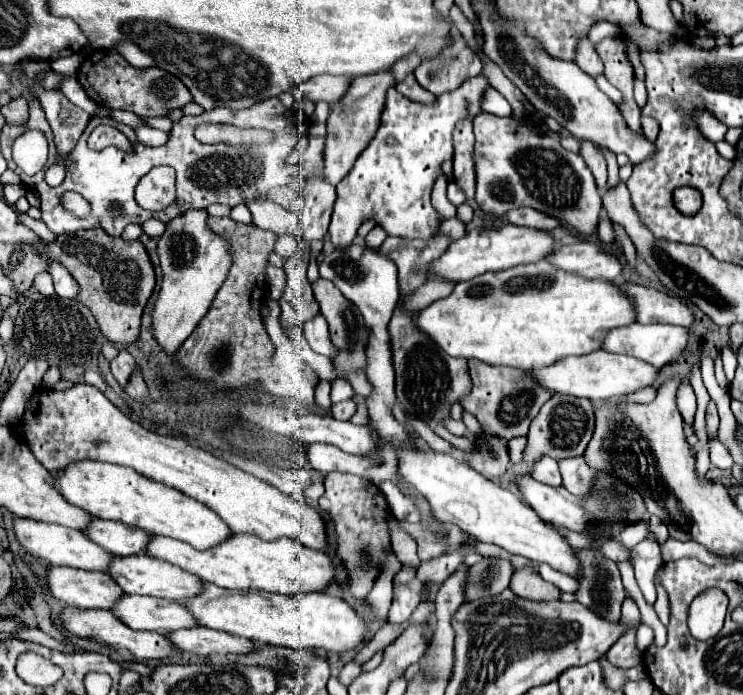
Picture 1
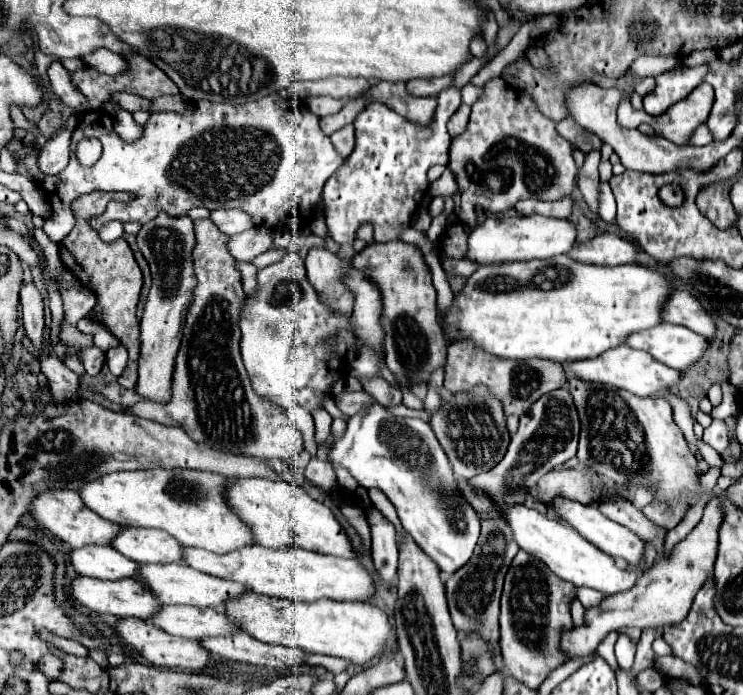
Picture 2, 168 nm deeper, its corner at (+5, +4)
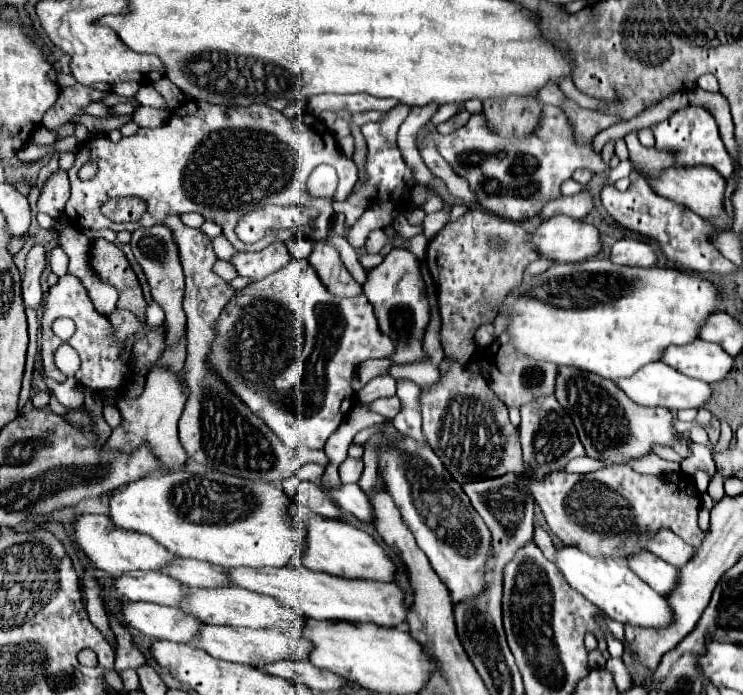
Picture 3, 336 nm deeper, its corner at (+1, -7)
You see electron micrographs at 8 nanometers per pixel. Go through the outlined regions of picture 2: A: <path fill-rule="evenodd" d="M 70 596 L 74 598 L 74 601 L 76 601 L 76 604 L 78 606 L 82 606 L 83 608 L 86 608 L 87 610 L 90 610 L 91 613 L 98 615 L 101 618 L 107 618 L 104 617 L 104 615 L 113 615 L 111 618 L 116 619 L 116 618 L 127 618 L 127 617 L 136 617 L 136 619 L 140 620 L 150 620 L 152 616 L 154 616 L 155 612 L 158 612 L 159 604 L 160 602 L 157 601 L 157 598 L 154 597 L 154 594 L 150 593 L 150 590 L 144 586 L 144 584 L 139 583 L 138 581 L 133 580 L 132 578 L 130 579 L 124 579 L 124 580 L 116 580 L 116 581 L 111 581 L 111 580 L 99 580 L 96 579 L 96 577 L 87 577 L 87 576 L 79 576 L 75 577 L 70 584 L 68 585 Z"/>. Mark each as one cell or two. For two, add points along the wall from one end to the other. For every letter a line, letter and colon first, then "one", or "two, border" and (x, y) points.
A: one

